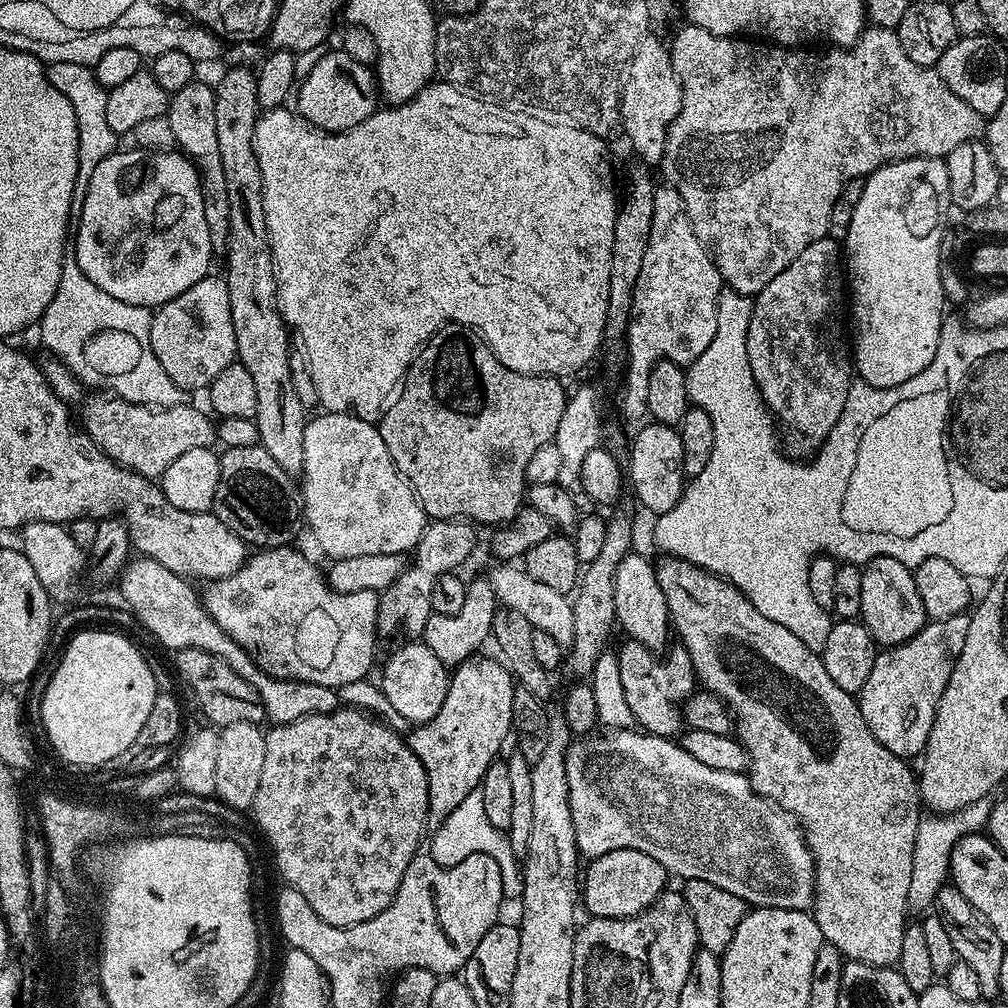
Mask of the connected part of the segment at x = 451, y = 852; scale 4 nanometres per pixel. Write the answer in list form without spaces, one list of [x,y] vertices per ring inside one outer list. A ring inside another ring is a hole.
[[[478,787],[466,794],[466,798],[462,800],[450,812],[445,820],[441,821],[431,838],[429,837],[428,851],[431,858],[436,864],[444,868],[453,868],[466,858],[474,855],[483,855],[492,857],[495,860],[496,867],[502,874],[503,894],[507,901],[521,899],[524,895],[524,880],[522,868],[518,857],[513,854],[510,848],[507,835],[492,825],[485,815],[483,805],[483,793]]]

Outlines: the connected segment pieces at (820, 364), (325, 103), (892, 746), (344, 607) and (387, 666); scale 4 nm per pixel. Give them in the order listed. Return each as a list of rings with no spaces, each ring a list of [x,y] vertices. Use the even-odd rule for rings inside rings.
[[[825,238],[806,246],[778,278],[770,278],[766,286],[756,293],[752,302],[752,313],[750,314],[750,326],[746,330],[746,354],[750,358],[750,370],[754,382],[760,391],[760,397],[764,399],[764,404],[768,411],[772,413],[779,431],[782,433],[782,448],[787,455],[793,458],[808,458],[820,451],[824,440],[834,430],[838,418],[844,415],[844,407],[848,404],[848,391],[854,383],[854,356],[850,351],[849,341],[844,340],[844,328],[846,332],[846,276],[842,271],[842,248],[837,241]]]
[[[343,50],[328,52],[308,72],[296,96],[295,111],[323,132],[345,132],[377,112],[378,85],[373,69],[362,62],[354,62]]]
[[[961,614],[928,620],[914,638],[905,644],[897,644],[894,648],[877,651],[874,670],[870,670],[870,678],[858,693],[858,703],[862,710],[862,718],[866,718],[866,726],[890,754],[901,758],[919,757],[923,753],[926,742],[930,738],[930,730],[934,726],[934,718],[938,710],[938,702],[942,698],[942,690],[946,690],[946,682],[950,682],[950,674],[956,665],[958,654],[962,654],[962,645],[966,643],[966,633],[970,630],[970,615]]]
[[[296,546],[265,548],[257,551],[255,554],[249,555],[244,565],[238,571],[226,578],[222,578],[221,582],[222,614],[220,614],[220,621],[218,621],[218,618],[214,618],[214,622],[218,622],[218,626],[222,626],[222,630],[226,634],[230,634],[230,638],[234,638],[234,642],[238,642],[238,646],[242,646],[246,650],[246,654],[250,654],[250,658],[256,663],[256,666],[262,669],[267,676],[277,676],[283,680],[314,682],[318,686],[330,686],[331,688],[338,689],[343,688],[345,684],[349,684],[350,682],[358,682],[359,680],[365,679],[369,675],[368,671],[372,668],[372,659],[376,656],[376,640],[378,641],[376,615],[378,614],[378,602],[380,598],[377,593],[371,592],[370,590],[358,590],[352,594],[342,594],[341,592],[334,591],[328,584],[325,573],[321,569],[319,572],[296,549]]]
[[[412,642],[400,648],[384,664],[384,677],[378,680],[386,698],[390,698],[390,706],[399,714],[401,721],[415,726],[425,724],[438,710],[442,710],[442,698],[446,698],[446,690],[450,672],[438,658],[434,658],[434,650],[430,650],[423,642]]]

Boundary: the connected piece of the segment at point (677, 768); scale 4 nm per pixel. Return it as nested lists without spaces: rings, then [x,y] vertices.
[[[626,730],[609,731],[608,736],[585,735],[583,738],[573,739],[566,754],[566,786],[570,794],[570,818],[574,818],[574,838],[581,857],[591,858],[610,854],[610,850],[629,848],[642,850],[650,854],[673,877],[680,876],[684,880],[705,880],[714,882],[714,886],[722,886],[722,890],[730,890],[730,894],[738,894],[745,905],[758,908],[798,908],[808,910],[812,907],[812,898],[816,890],[816,864],[812,861],[812,852],[804,841],[804,833],[800,825],[787,812],[782,811],[777,804],[762,798],[754,789],[747,775],[726,770],[710,770],[710,766],[698,762],[691,754],[681,748],[675,739],[666,736],[653,736],[643,731],[626,732]]]

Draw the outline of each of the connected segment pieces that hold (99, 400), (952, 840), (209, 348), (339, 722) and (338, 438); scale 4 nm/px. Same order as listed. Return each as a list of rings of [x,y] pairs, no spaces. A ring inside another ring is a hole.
[[[48,358],[48,361],[43,361],[42,367],[49,386],[59,394],[61,400],[73,402],[72,400],[81,399],[78,420],[79,423],[80,420],[84,423],[81,425],[88,437],[115,464],[122,465],[130,472],[158,478],[166,470],[166,466],[170,466],[170,462],[175,462],[177,458],[182,458],[186,450],[212,448],[217,443],[217,425],[213,417],[207,411],[204,413],[202,409],[195,408],[195,403],[154,408],[146,404],[131,404],[115,394],[84,396],[85,385],[69,372],[63,360]]]
[[[983,796],[978,798],[978,802],[970,802],[970,806],[962,806],[962,810],[928,814],[921,819],[918,834],[914,838],[914,866],[910,866],[908,906],[913,913],[927,913],[935,905],[938,890],[945,888],[950,880],[950,858],[954,846],[958,846],[962,838],[985,831],[988,827],[990,810],[994,810],[995,805],[996,800],[992,796]]]
[[[209,274],[203,276],[190,290],[178,294],[170,302],[161,304],[152,312],[152,325],[150,326],[150,342],[154,358],[162,362],[162,370],[170,374],[170,378],[179,388],[189,390],[207,389],[208,385],[226,370],[236,360],[236,343],[234,342],[234,318],[230,318],[230,290],[227,279],[223,275]]]
[[[341,706],[332,712],[322,714],[310,714],[306,718],[298,718],[289,724],[278,724],[269,729],[264,732],[266,759],[262,761],[262,778],[258,781],[258,794],[254,794],[250,815],[256,819],[257,826],[264,831],[263,839],[266,844],[268,839],[268,844],[272,847],[272,856],[276,859],[276,868],[284,879],[283,883],[287,887],[298,890],[298,894],[306,898],[306,902],[309,902],[314,912],[328,925],[348,928],[350,925],[357,925],[358,922],[376,917],[394,898],[402,882],[402,874],[406,874],[406,866],[410,866],[414,854],[421,851],[420,839],[424,840],[426,836],[424,824],[429,823],[428,779],[418,754],[410,750],[407,739],[403,735],[399,736],[395,727],[351,706]]]
[[[351,412],[319,413],[304,425],[302,499],[306,528],[332,560],[362,554],[408,554],[426,527],[422,506],[404,475],[392,469],[379,427]]]

